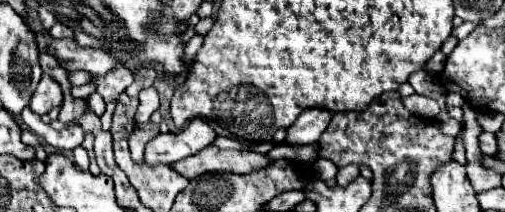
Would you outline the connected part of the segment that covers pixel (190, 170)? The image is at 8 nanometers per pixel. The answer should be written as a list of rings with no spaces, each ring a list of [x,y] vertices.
[[[207,147],[197,155],[191,155],[189,159],[181,159],[173,163],[171,167],[185,175],[185,179],[193,181],[205,173],[215,171],[233,171],[233,173],[251,173],[257,169],[267,167],[271,161],[265,155],[251,153],[251,151],[229,151],[219,147]]]

